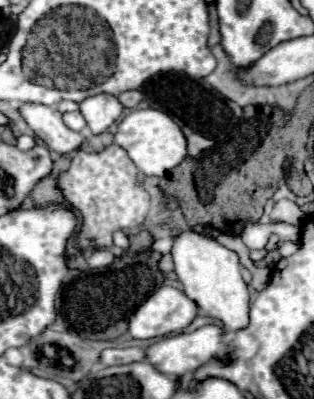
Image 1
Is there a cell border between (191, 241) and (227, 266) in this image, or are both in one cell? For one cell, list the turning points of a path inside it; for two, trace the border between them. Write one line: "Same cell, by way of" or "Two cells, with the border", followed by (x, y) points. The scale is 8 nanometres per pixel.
Same cell, by way of (211, 250)

